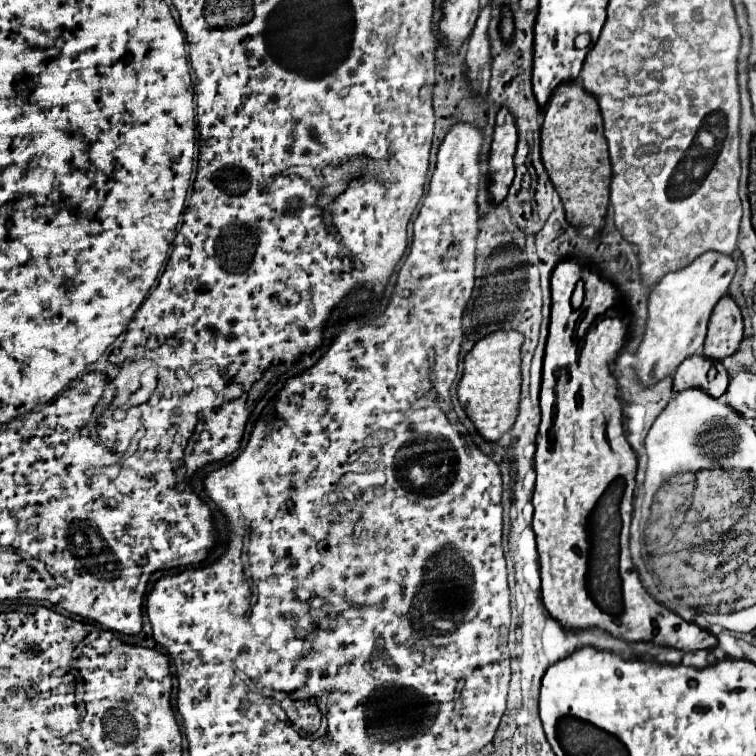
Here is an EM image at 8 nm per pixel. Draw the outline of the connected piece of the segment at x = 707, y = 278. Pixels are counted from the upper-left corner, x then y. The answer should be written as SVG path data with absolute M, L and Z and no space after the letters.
M705 252L687 268L665 274L649 294L649 322L641 346L637 348L635 372L643 384L655 384L665 378L691 354L699 352L707 334L709 316L735 276L737 264L733 256Z

